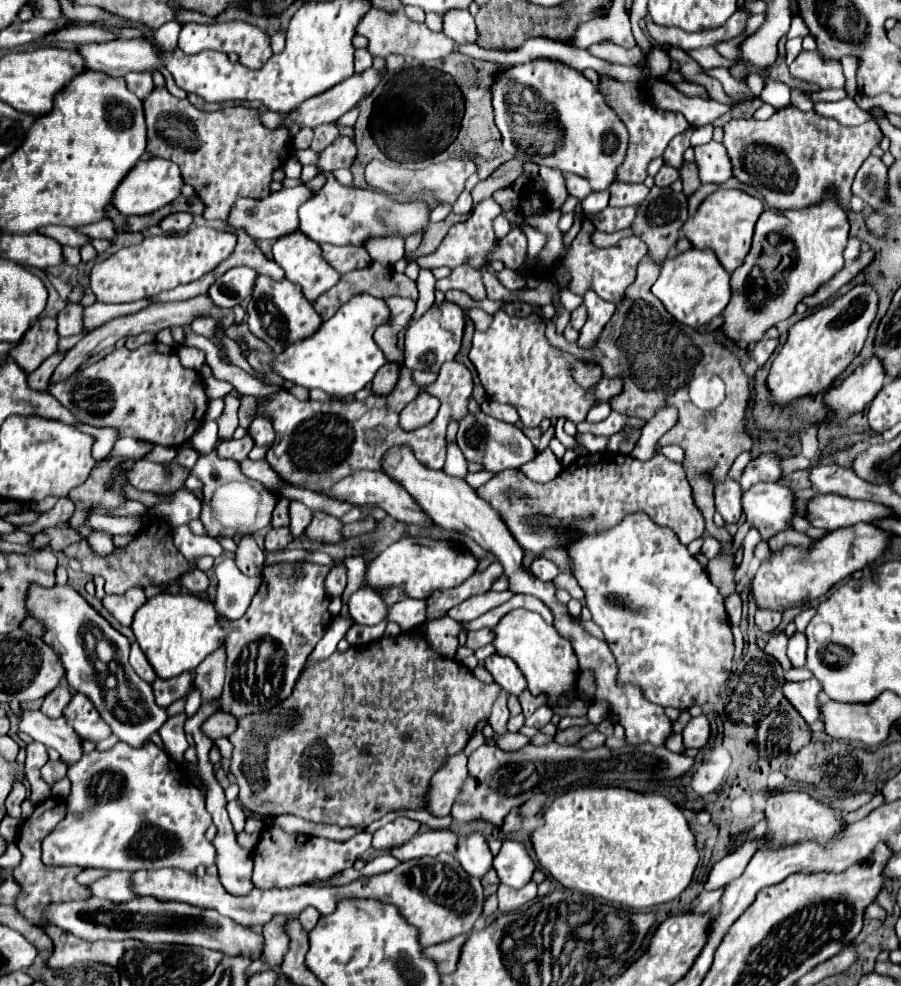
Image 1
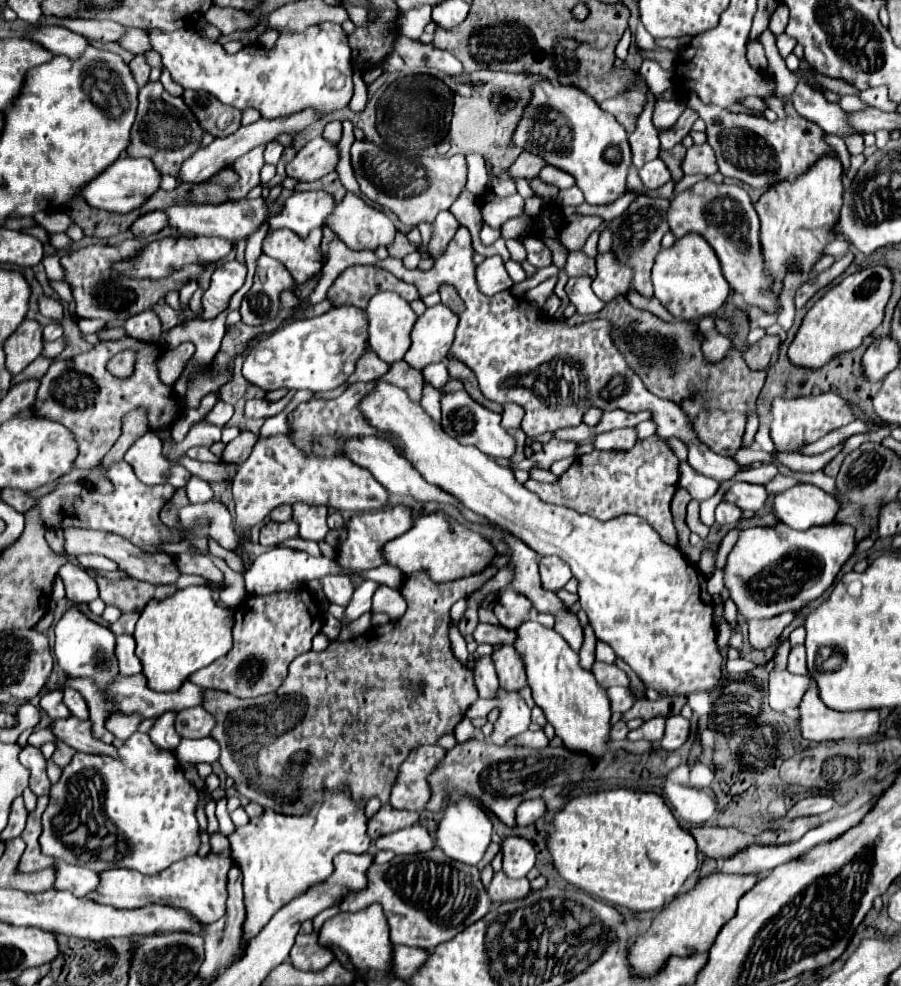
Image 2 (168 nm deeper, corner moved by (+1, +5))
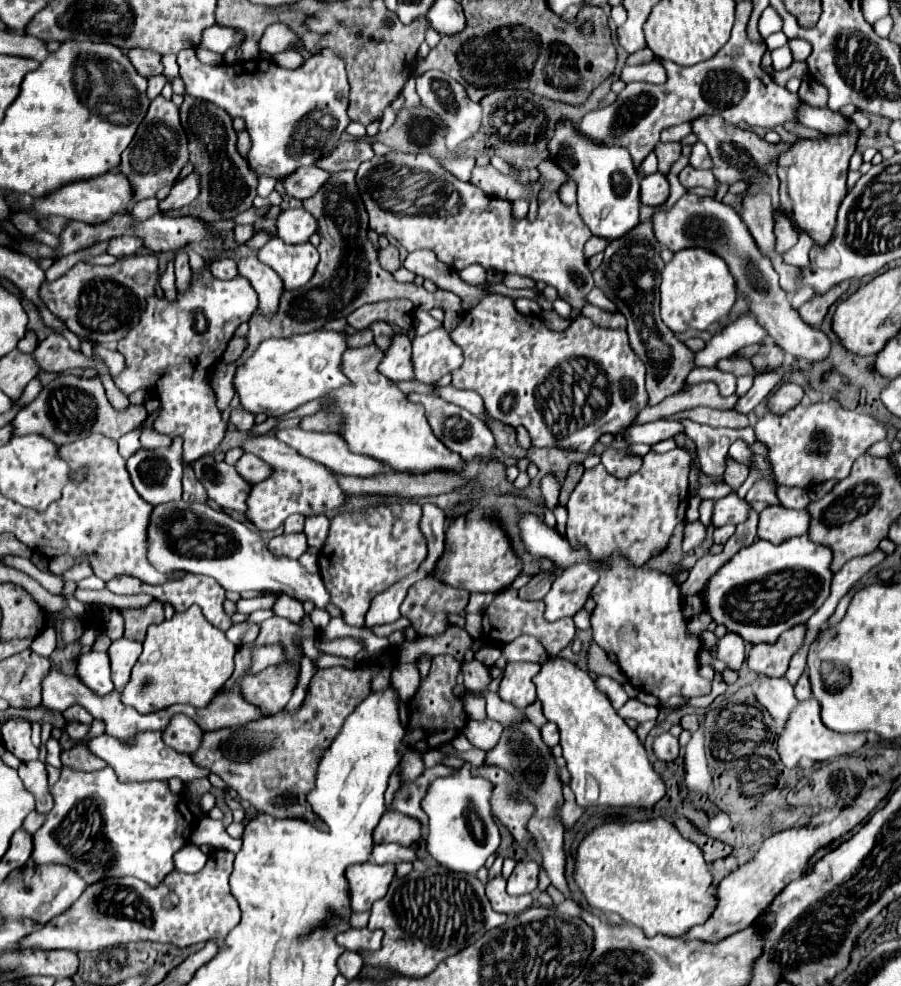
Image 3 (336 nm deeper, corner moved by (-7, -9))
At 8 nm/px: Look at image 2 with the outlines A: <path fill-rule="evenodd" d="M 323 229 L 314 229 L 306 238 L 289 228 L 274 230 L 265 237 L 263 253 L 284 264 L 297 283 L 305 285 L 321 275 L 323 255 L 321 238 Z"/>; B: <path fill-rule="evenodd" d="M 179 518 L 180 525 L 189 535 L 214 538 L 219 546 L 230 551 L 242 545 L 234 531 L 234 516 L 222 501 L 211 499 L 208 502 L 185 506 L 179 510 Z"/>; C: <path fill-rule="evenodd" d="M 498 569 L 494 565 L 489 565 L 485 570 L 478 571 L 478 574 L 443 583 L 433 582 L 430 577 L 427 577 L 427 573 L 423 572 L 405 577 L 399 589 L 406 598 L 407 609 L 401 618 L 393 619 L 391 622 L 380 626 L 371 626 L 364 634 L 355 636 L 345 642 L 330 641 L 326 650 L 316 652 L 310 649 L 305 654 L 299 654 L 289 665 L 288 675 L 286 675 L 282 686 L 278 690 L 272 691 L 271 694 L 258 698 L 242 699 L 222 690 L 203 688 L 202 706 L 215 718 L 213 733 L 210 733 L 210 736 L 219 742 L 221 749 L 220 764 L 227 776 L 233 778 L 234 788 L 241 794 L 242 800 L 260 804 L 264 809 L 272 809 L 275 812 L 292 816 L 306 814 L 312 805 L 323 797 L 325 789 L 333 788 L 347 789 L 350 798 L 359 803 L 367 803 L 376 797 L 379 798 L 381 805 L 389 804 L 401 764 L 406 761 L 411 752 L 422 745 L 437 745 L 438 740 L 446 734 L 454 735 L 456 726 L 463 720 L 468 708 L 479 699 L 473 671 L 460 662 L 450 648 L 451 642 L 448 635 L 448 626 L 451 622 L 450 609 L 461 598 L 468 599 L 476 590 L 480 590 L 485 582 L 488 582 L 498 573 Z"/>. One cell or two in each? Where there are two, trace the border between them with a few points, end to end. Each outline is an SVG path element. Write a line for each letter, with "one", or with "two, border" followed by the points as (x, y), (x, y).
A: one
B: one
C: one

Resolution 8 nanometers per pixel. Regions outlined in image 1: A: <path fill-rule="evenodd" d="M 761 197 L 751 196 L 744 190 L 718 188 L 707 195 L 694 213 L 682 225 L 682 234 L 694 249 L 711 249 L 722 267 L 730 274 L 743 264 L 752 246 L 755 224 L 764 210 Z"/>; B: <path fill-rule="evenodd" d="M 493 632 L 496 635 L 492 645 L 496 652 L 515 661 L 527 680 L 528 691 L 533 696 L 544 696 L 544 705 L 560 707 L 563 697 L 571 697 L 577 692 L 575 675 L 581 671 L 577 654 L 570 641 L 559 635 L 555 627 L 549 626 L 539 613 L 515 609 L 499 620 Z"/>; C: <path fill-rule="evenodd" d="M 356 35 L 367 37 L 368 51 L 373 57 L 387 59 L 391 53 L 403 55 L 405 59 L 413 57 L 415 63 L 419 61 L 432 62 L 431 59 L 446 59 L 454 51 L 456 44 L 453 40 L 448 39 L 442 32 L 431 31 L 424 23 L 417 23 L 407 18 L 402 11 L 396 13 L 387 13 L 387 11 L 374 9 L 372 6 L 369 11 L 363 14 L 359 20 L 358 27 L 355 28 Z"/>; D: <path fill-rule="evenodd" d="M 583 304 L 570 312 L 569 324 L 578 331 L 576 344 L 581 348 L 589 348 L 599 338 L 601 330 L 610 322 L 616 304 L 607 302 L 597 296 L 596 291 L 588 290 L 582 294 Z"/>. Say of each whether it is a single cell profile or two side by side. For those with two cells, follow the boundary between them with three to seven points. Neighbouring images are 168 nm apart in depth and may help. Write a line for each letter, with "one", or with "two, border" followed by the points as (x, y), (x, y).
A: one
B: one
C: one
D: two, border (583, 304), (586, 308), (586, 318), (578, 332)

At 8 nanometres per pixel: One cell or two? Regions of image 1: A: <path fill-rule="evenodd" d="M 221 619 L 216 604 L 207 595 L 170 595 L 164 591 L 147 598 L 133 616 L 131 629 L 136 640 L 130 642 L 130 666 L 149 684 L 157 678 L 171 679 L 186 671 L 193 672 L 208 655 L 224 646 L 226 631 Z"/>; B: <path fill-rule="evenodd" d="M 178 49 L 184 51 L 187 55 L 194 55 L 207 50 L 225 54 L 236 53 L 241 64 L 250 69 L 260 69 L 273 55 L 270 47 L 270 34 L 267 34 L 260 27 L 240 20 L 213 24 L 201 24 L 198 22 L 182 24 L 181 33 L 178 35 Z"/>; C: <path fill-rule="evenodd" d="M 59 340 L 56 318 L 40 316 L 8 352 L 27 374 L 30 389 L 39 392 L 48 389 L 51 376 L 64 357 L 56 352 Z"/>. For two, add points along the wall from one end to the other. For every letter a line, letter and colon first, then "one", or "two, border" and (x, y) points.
A: two, border (136, 640), (138, 647), (157, 677)
B: one
C: two, border (56, 352), (41, 364), (27, 374)

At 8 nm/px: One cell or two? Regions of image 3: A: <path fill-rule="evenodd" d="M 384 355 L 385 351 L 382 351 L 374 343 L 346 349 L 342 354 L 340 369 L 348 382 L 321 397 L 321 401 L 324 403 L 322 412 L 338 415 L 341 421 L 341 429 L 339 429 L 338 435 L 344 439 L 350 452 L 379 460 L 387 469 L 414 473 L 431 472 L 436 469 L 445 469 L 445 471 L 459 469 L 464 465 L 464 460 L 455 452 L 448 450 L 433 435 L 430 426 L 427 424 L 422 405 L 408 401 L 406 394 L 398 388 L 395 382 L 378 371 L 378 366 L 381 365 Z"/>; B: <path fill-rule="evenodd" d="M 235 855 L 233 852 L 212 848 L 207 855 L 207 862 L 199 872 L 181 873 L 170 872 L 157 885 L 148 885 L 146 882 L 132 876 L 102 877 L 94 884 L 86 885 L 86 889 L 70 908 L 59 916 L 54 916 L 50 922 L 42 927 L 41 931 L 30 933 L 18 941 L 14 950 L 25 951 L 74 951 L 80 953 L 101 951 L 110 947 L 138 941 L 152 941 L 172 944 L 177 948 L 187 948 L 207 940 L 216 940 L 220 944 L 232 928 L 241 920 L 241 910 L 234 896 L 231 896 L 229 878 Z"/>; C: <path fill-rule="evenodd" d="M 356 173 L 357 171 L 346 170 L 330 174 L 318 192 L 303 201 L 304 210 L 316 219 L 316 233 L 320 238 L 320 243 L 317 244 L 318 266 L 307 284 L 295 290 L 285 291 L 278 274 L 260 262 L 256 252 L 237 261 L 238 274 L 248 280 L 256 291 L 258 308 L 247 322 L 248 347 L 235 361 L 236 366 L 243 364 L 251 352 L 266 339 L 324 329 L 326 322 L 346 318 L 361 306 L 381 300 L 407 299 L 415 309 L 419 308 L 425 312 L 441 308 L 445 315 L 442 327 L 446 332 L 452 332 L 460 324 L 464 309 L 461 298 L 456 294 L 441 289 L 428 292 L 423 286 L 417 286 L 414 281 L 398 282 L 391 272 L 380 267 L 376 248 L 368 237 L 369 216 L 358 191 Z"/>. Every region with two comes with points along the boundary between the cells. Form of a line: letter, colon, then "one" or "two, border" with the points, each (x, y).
A: one
B: one
C: two, border (284, 290), (278, 297), (277, 310), (271, 315), (266, 315), (263, 312), (255, 313)

